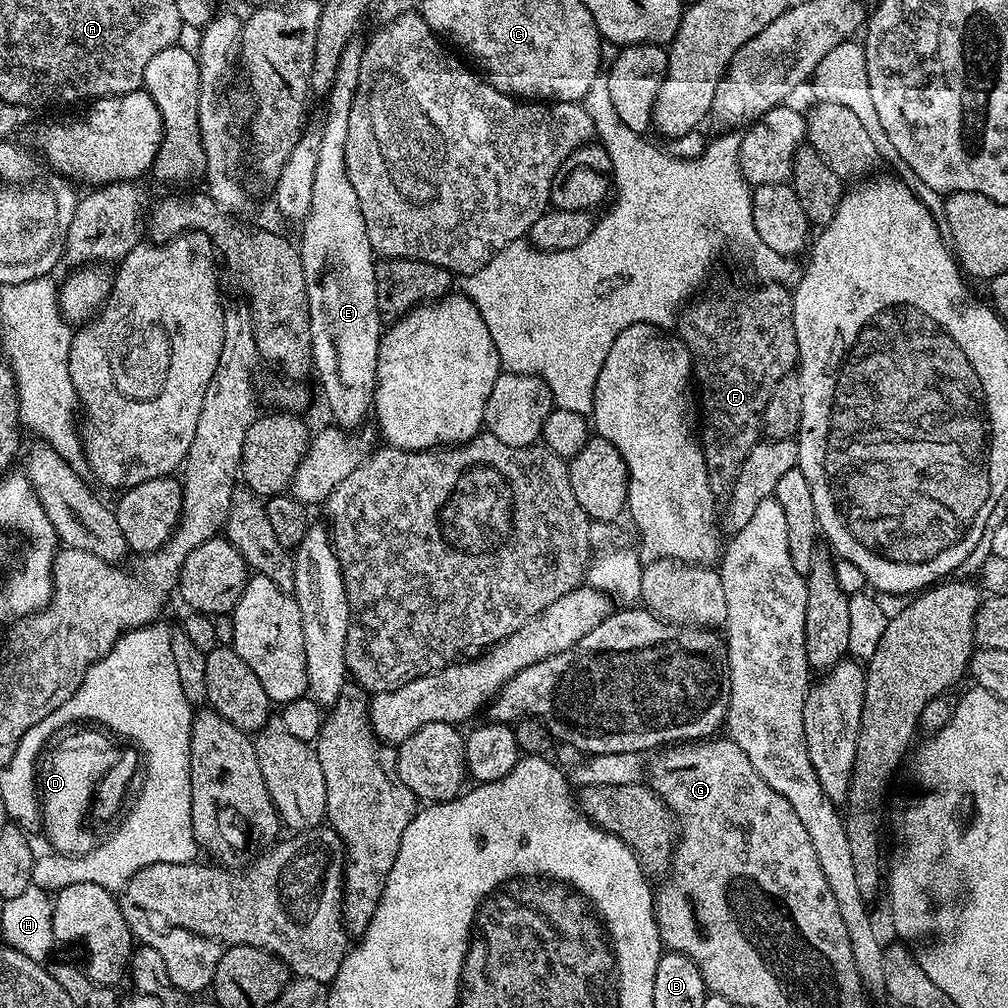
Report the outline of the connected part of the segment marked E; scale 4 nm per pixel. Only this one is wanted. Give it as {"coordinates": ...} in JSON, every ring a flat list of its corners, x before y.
{"coordinates":[[353,38,342,50,342,56,338,58,336,73,326,93,328,109,324,112,324,128,319,129,320,141,318,142,318,166,314,166,314,194,310,198,310,210,302,221,304,229,300,232,298,247,302,258,302,270,306,274,306,294,310,302,310,338,312,339,312,367,315,379,320,379,320,388,324,391,324,400,332,411,332,416,339,427,348,430,351,424,356,424,364,415,369,415,376,399,376,367,378,366,378,346,382,335,382,321,378,314,378,294,376,293,376,265,374,253,370,246,370,238,366,234,366,222,362,219,362,208,358,206,358,196,354,194,354,186,350,186,350,174,346,174,346,130,350,130,350,106,354,102,354,94,358,90,358,74,362,66,362,54,364,44,359,39]]}

